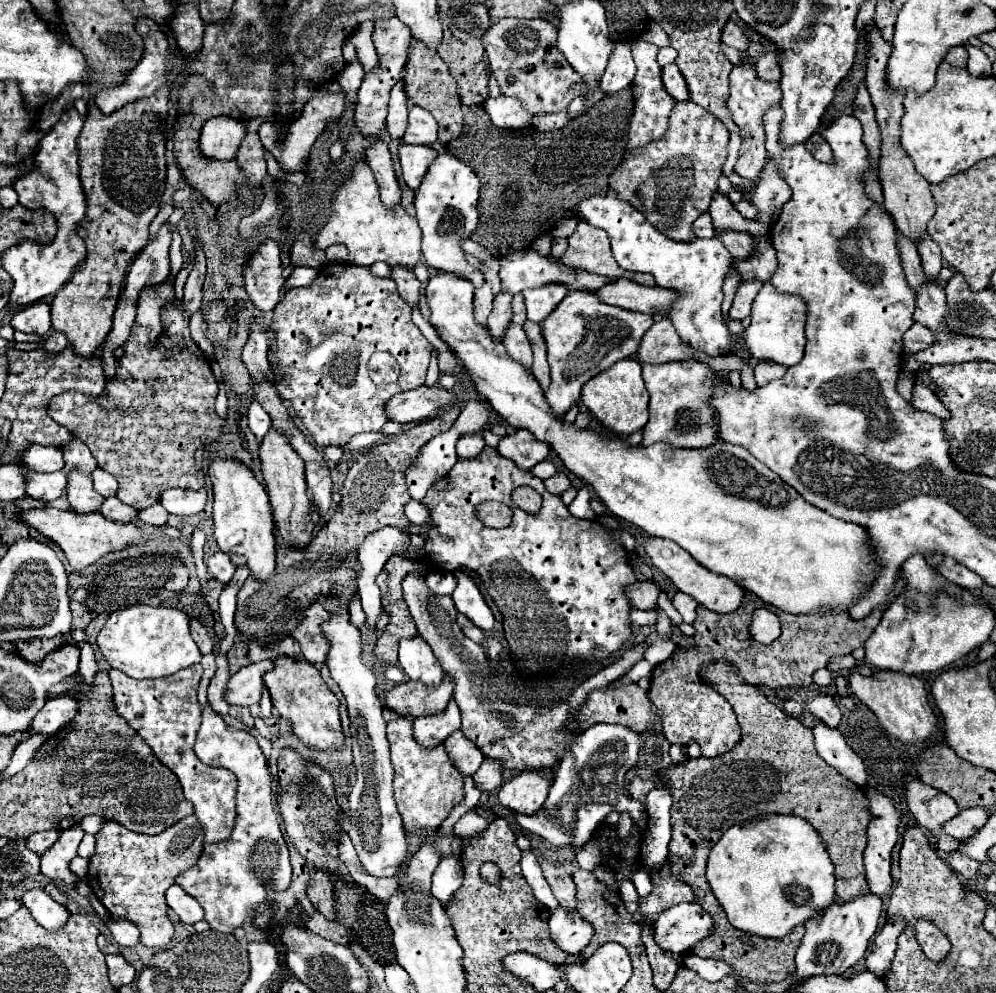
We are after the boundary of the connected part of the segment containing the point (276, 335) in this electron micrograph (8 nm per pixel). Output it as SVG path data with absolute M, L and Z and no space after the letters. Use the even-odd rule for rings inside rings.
M326 264L318 270L318 278L304 288L286 290L274 308L270 324L268 358L274 370L274 386L284 404L290 404L310 436L320 448L348 444L348 440L362 432L380 432L388 422L386 404L392 396L420 388L426 378L432 344L424 338L410 318L412 308L400 298L392 278L372 276L366 268L352 264ZM372 352L390 352L400 364L396 382L376 386L368 376L368 358Z

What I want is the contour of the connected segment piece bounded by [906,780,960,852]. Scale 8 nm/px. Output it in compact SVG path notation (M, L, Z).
M912 780L908 784L906 800L908 800L910 812L916 816L918 824L922 828L930 830L930 834L936 838L938 850L952 852L958 848L960 842L942 832L944 822L952 820L960 812L960 808L956 806L956 802L948 794L944 794L944 792L932 788L920 780Z

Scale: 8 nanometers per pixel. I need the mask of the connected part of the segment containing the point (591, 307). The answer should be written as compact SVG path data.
M588 290L570 292L542 322L542 334L548 348L548 364L552 370L552 384L546 392L550 410L558 418L564 416L574 404L580 402L580 390L590 378L638 350L644 332L653 323L652 315L608 306Z

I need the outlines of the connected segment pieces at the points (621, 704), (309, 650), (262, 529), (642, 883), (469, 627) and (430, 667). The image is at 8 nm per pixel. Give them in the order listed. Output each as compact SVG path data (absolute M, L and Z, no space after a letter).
M628 684L610 692L594 690L584 706L586 708L576 712L580 730L586 730L596 722L610 722L644 732L656 724L656 714L648 700L648 692L638 684Z
M314 602L306 612L298 628L292 632L292 638L296 638L302 646L302 654L308 662L324 662L328 654L328 638L324 638L324 632L320 626L324 624L324 618L328 618L328 610L322 602Z
M216 458L208 476L214 486L214 538L224 554L232 558L236 568L246 566L256 580L264 580L276 570L276 536L268 494L254 474L236 460Z
M640 867L633 877L633 884L640 896L648 896L652 891L651 876L646 869L647 867Z
M458 614L458 626L462 628L462 632L470 638L470 640L474 640L474 642L478 642L478 644L484 644L484 632L478 628L478 626L474 626L472 622L468 622L468 618L464 618L464 614Z
M420 636L412 640L402 640L398 654L400 666L410 680L420 680L428 688L436 688L440 686L440 680L444 680L440 662Z

